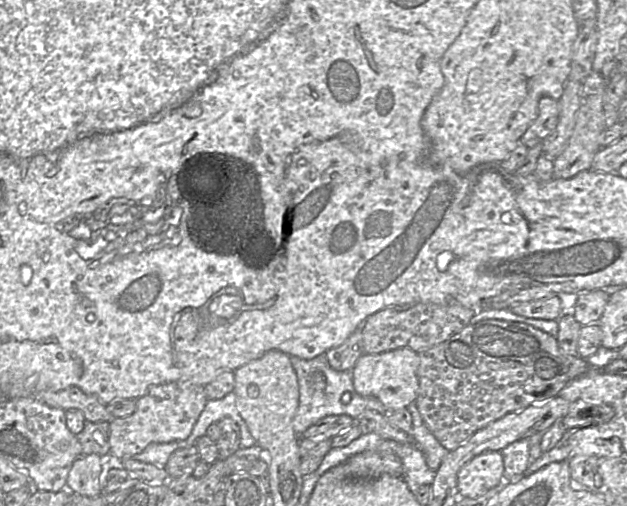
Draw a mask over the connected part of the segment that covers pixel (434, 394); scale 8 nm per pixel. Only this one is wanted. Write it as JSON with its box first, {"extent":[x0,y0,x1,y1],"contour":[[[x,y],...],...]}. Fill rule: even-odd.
{"extent":[415,319,590,451],"contour":[[[497,319],[468,324],[446,341],[418,355],[419,385],[415,404],[426,427],[448,451],[455,450],[478,430],[506,414],[556,397],[567,383],[590,368],[580,356],[564,353],[556,337],[523,322]]]}

